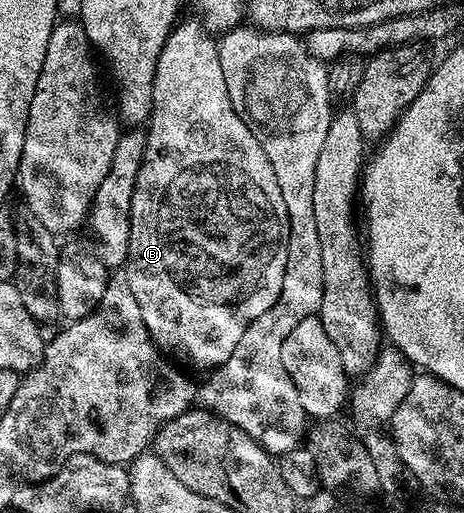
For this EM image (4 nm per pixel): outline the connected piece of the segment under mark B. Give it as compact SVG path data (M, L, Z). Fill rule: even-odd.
M199 18L188 19L185 23L184 20L177 22L166 45L162 47L158 69L154 75L152 114L146 131L144 160L134 187L130 217L130 249L126 264L130 287L142 309L142 321L146 321L146 329L161 351L177 360L185 359L196 367L215 369L224 364L230 353L234 353L242 333L246 333L248 326L258 321L258 317L262 317L262 313L266 313L266 309L270 309L270 305L278 301L278 293L282 293L282 277L286 273L286 245L290 241L290 221L286 217L286 201L282 201L282 189L278 189L278 177L274 177L274 168L270 166L270 157L262 153L258 137L254 137L246 121L238 117L226 89L226 77L222 73L217 40L208 34Z

